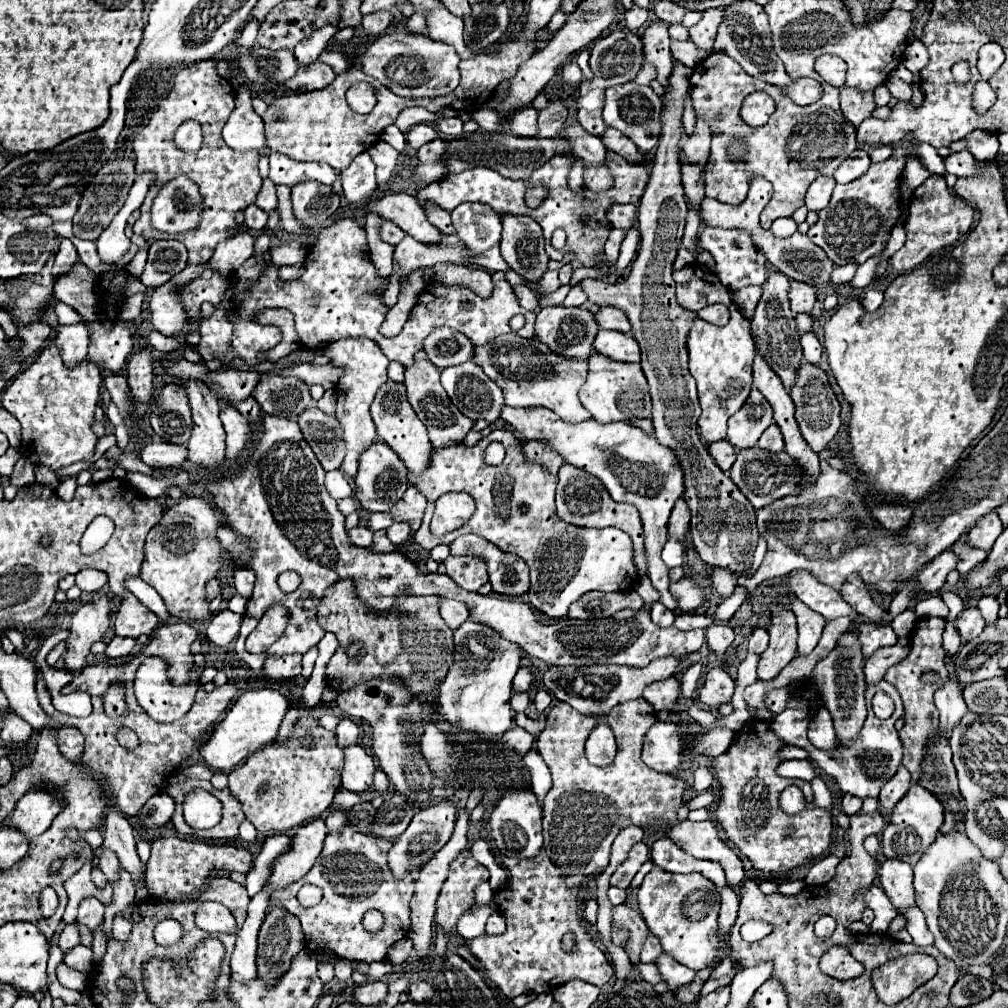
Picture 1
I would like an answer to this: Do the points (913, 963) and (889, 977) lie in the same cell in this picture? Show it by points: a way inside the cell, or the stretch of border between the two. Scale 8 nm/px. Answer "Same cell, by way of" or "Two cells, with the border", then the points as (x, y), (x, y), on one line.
Same cell, by way of (907, 980)

